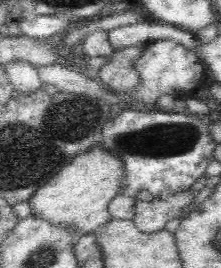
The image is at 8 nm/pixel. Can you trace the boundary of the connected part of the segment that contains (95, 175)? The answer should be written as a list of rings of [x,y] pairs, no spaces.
[[[93,146],[79,153],[65,165],[53,178],[40,186],[28,198],[30,215],[46,220],[53,226],[65,226],[81,235],[96,233],[107,221],[111,220],[107,210],[109,201],[118,195],[122,164],[110,152]]]

